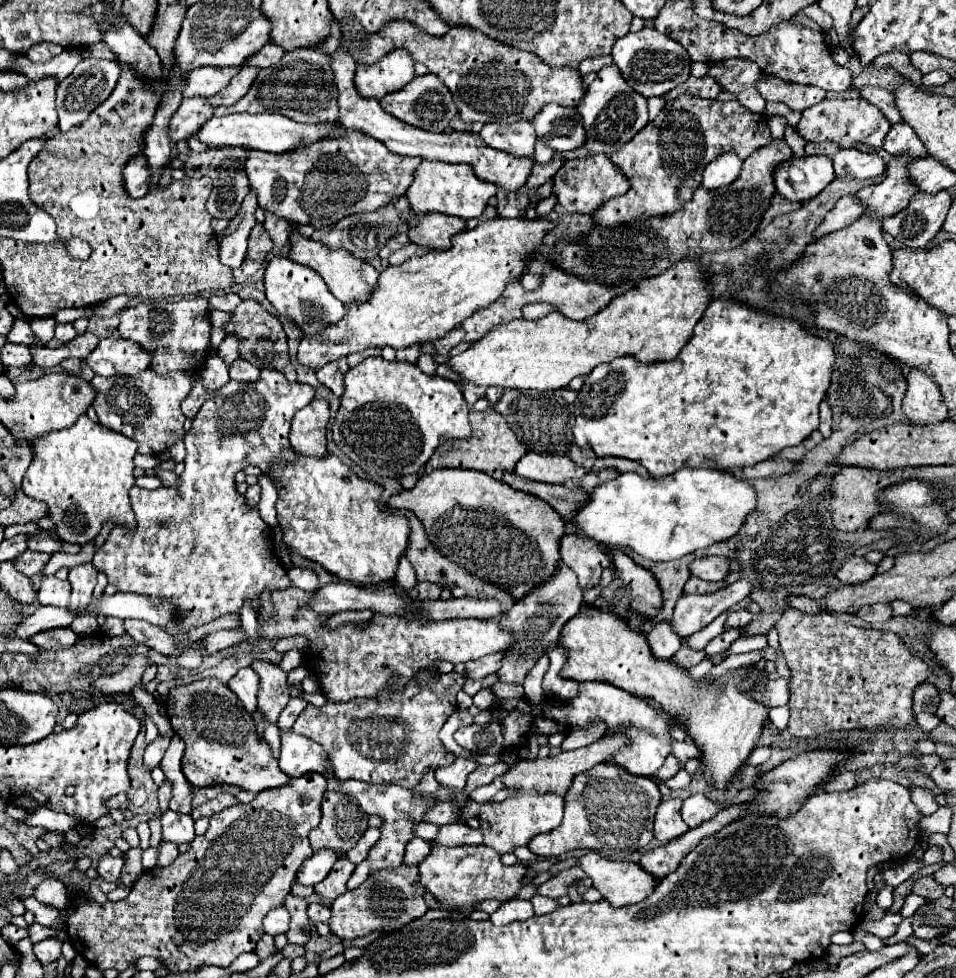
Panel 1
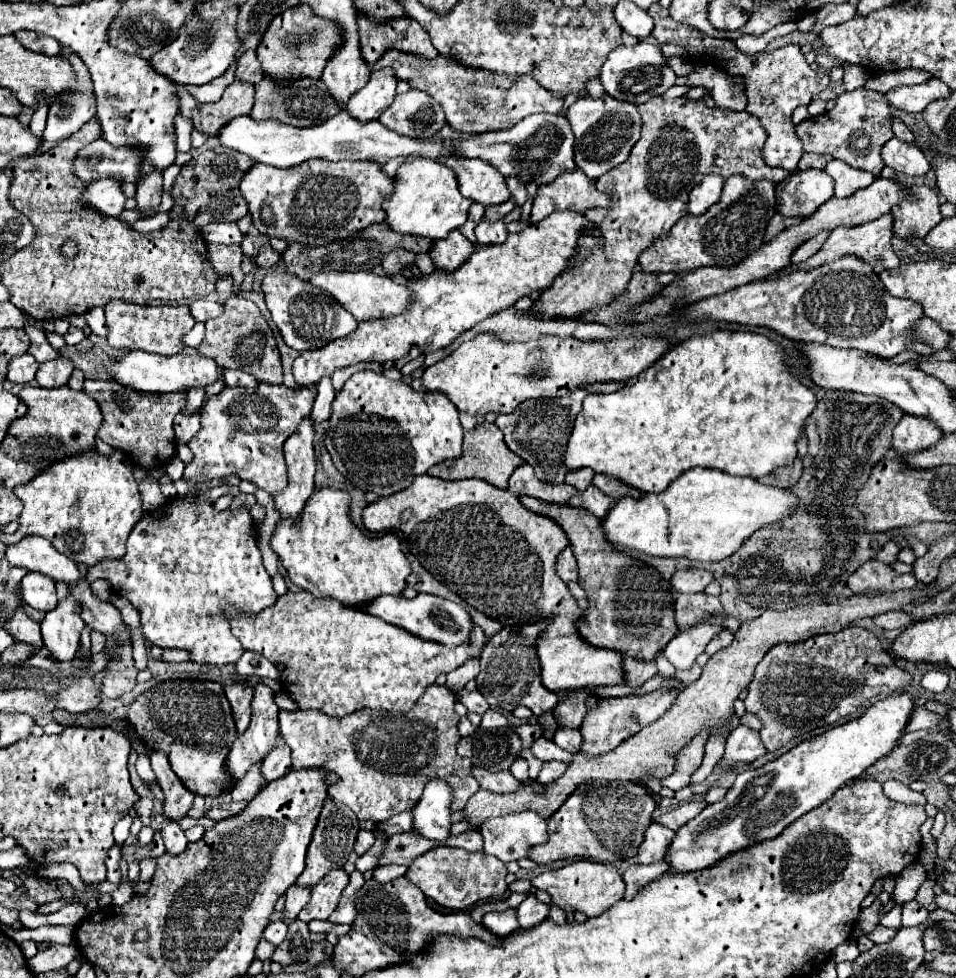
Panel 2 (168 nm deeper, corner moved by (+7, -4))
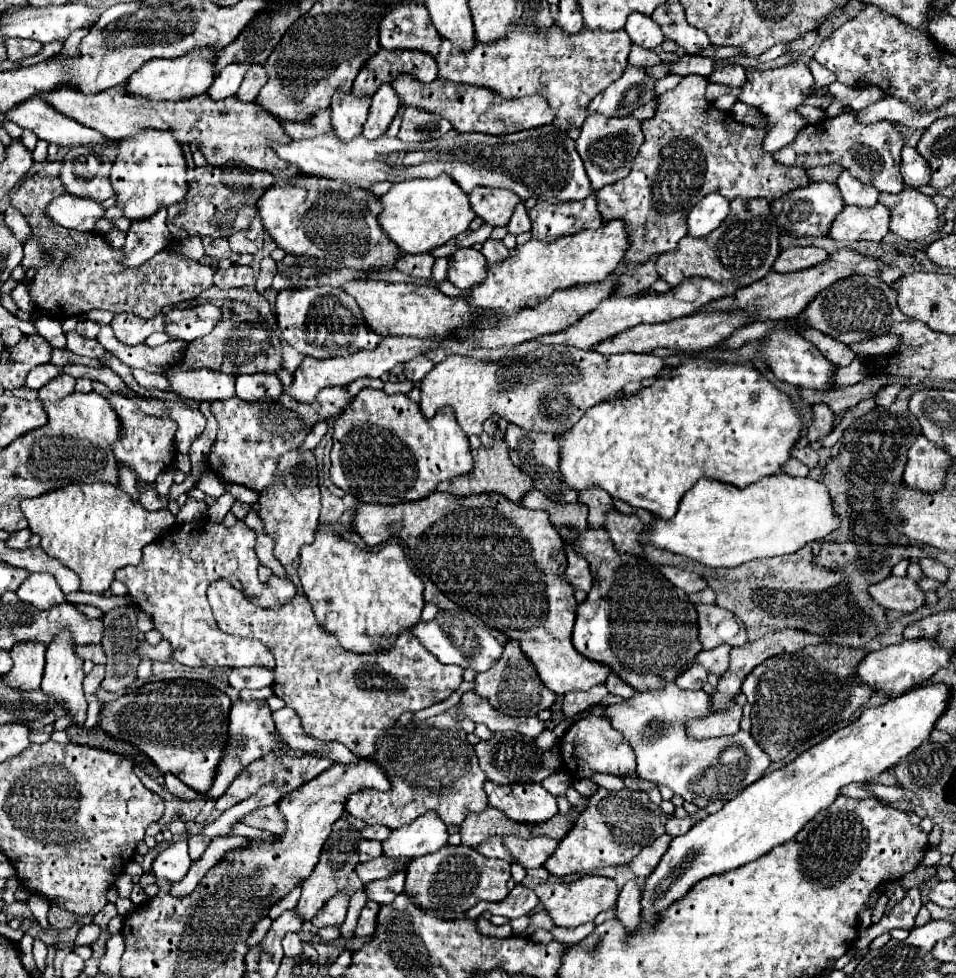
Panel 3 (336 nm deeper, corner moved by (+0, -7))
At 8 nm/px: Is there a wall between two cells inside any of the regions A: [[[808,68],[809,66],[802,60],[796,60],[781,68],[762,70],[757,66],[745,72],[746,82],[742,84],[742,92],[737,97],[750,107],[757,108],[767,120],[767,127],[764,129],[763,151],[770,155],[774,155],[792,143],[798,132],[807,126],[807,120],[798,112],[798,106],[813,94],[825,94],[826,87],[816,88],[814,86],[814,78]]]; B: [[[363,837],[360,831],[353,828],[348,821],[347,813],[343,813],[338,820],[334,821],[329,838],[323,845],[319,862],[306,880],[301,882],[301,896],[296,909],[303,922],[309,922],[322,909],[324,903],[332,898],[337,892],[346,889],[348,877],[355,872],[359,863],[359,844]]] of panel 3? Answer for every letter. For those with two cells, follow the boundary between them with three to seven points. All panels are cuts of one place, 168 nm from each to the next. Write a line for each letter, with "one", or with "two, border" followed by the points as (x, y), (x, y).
A: one
B: one

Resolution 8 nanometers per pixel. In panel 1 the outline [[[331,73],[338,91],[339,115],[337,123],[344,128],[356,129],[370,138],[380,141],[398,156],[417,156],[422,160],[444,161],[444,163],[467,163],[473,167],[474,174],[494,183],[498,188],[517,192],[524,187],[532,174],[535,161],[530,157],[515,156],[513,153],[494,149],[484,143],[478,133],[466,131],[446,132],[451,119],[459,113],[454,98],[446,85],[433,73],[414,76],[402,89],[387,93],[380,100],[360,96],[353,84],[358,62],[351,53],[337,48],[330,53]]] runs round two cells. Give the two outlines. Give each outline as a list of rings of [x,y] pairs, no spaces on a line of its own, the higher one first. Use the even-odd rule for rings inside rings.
[[[337,48],[329,56],[331,57],[333,81],[338,91],[337,123],[344,128],[366,133],[370,138],[382,142],[391,152],[398,153],[398,156],[417,156],[422,160],[444,161],[444,163],[452,164],[467,163],[473,167],[474,174],[479,179],[494,183],[494,186],[506,189],[506,191],[517,192],[528,181],[535,165],[533,158],[515,156],[513,153],[494,149],[494,147],[486,145],[478,133],[467,133],[466,131],[432,133],[414,128],[413,125],[407,125],[404,121],[399,121],[396,117],[391,116],[390,113],[384,112],[379,100],[360,96],[353,84],[358,62],[351,57],[351,53]]]
[[[433,73],[414,76],[412,81],[404,85],[402,89],[387,93],[379,100],[384,112],[390,113],[399,121],[404,121],[407,125],[413,125],[414,128],[423,129],[423,131],[432,133],[443,133],[448,128],[451,119],[459,113],[454,104],[454,98],[446,85],[439,80]]]

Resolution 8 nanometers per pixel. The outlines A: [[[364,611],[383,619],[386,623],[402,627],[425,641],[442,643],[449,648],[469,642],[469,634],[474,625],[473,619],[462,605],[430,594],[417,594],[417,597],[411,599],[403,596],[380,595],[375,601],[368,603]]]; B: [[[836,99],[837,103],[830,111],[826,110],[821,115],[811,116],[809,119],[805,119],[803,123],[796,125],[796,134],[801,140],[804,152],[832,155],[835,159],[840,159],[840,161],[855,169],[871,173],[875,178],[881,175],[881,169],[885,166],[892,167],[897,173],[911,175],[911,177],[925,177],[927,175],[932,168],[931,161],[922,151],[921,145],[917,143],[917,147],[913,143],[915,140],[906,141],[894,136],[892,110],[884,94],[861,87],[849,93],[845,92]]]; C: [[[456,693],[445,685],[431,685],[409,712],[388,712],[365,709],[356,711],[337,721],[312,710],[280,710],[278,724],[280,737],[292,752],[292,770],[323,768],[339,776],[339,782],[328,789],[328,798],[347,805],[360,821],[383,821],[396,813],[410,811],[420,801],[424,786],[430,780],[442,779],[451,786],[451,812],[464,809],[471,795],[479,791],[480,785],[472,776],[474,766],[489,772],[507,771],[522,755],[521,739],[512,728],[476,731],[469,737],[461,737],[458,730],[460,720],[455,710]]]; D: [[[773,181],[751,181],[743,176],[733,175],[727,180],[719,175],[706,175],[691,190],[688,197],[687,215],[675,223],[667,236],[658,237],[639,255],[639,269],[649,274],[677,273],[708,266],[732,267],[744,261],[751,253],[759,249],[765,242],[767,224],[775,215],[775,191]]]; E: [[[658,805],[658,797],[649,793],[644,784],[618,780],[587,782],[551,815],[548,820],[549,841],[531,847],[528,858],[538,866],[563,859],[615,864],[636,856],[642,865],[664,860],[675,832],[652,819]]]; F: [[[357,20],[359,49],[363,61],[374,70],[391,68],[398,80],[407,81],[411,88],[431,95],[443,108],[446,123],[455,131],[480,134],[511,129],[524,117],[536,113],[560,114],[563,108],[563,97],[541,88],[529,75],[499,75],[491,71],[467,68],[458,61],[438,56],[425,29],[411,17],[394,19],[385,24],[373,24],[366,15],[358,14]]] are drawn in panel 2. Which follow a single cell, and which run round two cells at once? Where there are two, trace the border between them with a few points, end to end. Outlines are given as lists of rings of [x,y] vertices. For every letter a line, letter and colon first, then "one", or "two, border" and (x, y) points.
A: one
B: two, border (893, 135), (880, 150), (882, 161), (886, 165)
C: two, border (462, 737), (458, 741), (457, 752), (474, 765)
D: two, border (724, 180), (720, 197), (716, 201), (698, 216), (688, 214)
E: two, border (654, 820), (644, 831), (643, 839), (638, 845), (636, 855)
F: two, border (437, 56), (427, 59), (414, 53), (392, 48), (388, 49), (374, 63), (373, 68)

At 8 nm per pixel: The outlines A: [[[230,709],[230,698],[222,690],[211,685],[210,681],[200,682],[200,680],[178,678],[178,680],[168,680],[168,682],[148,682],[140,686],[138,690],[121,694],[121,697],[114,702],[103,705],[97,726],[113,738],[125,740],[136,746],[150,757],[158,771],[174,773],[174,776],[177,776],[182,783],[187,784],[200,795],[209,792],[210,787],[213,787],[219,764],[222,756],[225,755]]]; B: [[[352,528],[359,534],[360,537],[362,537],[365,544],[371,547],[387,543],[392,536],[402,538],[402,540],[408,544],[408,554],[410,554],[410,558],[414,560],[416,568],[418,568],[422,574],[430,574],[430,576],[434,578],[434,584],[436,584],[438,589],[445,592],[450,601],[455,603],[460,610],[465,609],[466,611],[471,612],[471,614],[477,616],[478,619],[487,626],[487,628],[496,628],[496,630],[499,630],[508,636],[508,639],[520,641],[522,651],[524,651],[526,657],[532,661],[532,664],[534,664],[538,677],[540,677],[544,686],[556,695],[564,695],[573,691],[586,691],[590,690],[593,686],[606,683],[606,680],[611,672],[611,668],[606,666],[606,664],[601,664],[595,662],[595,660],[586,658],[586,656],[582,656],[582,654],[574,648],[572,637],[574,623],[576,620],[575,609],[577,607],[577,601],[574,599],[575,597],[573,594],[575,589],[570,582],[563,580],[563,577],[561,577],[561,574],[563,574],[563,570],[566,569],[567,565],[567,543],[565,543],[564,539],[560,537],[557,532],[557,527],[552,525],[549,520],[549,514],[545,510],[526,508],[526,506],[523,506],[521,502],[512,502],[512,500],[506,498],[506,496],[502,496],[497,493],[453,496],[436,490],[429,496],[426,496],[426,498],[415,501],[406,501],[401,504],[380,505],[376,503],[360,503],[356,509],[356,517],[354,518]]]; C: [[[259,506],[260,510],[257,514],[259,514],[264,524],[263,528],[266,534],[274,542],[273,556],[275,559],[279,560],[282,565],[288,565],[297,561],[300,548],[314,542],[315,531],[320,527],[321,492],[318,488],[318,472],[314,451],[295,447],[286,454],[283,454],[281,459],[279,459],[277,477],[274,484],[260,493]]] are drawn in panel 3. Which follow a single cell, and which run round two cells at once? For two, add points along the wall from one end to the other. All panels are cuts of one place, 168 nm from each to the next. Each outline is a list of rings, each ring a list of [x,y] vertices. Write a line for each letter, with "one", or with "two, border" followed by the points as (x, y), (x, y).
A: one
B: one
C: one

